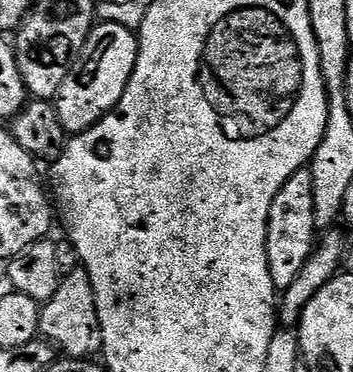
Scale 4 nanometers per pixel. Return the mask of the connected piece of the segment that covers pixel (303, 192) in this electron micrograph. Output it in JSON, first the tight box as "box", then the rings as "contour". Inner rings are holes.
{"box":[266,170,318,292],"contour":[[[311,170],[296,171],[278,189],[268,214],[268,236],[266,237],[266,257],[270,277],[277,292],[284,292],[294,285],[310,257],[313,247],[318,242],[318,228],[314,213],[314,177]]]}

